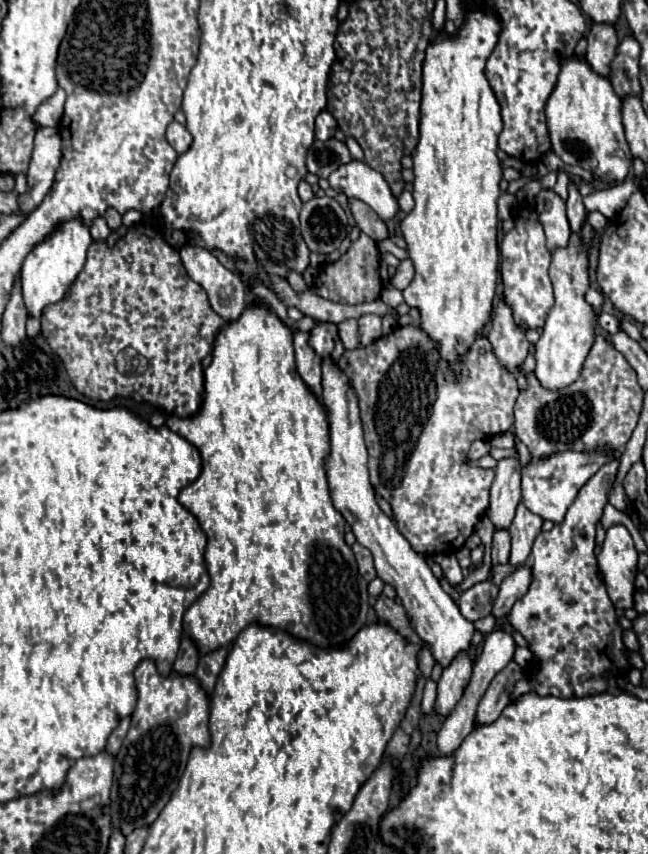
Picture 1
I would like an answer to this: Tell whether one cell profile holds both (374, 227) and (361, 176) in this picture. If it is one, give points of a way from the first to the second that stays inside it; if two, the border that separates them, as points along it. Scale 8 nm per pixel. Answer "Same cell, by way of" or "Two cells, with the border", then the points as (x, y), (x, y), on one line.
Two cells, with the border (350, 199), (362, 200), (377, 212), (381, 220), (389, 223)

